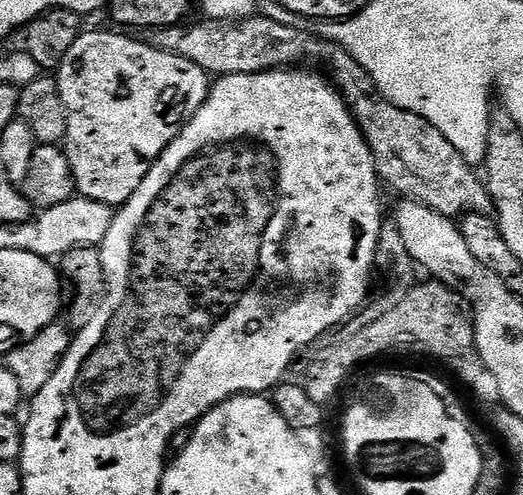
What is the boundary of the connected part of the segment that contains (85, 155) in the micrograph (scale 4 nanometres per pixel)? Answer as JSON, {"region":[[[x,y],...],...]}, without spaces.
{"region":[[[88,29],[86,32],[80,34],[79,38],[73,44],[73,48],[69,48],[65,60],[61,60],[57,71],[61,104],[67,113],[67,131],[63,137],[61,149],[67,154],[69,168],[73,172],[76,191],[82,197],[89,200],[97,200],[106,206],[118,208],[127,203],[129,196],[133,196],[133,192],[137,192],[137,188],[141,188],[141,180],[145,180],[149,168],[153,168],[153,164],[161,156],[161,152],[165,152],[165,148],[169,148],[169,144],[181,133],[183,127],[187,125],[188,120],[198,112],[201,104],[205,104],[207,95],[211,92],[213,82],[204,70],[197,68],[197,64],[193,64],[193,60],[185,60],[185,56],[177,56],[173,52],[158,50],[156,46],[151,45],[150,41],[143,40],[143,42],[138,42],[135,38],[126,38],[123,35],[126,33],[123,32],[110,34],[107,30],[90,30]]]}

